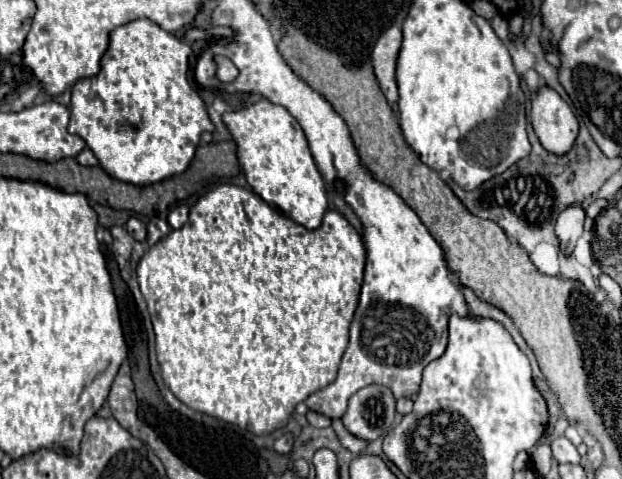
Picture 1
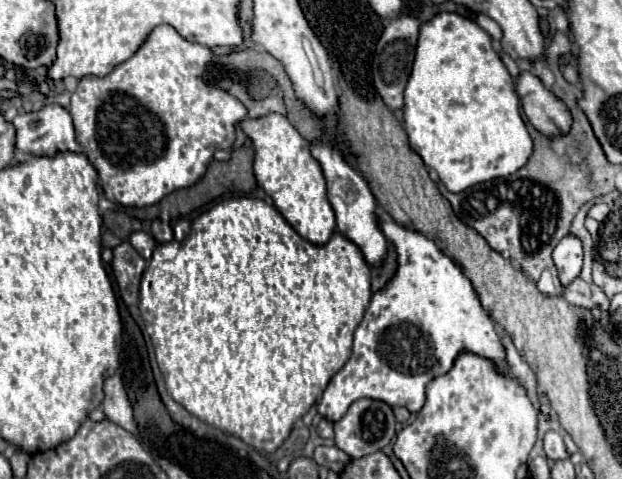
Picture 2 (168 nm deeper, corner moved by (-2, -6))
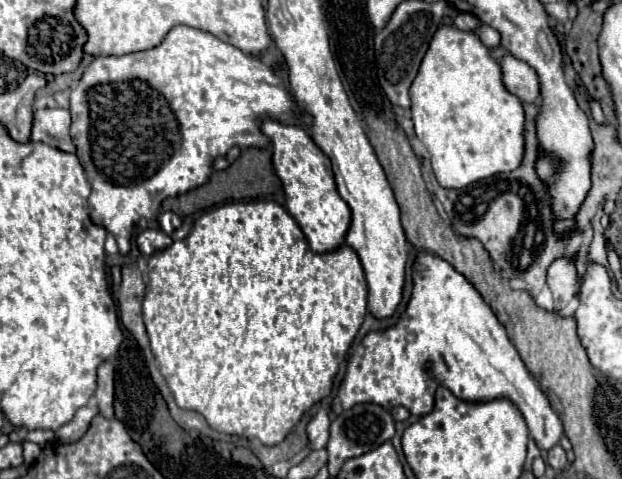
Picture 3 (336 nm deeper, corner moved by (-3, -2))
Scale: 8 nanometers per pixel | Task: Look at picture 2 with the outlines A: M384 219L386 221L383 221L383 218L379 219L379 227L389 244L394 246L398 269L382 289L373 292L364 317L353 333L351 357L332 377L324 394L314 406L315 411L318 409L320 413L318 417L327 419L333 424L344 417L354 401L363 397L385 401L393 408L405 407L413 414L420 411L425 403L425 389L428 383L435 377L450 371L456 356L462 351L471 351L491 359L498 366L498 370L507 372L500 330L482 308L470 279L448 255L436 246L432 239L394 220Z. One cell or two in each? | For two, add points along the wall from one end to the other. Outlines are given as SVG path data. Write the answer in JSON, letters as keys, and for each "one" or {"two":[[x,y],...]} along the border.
{"A":"one"}

